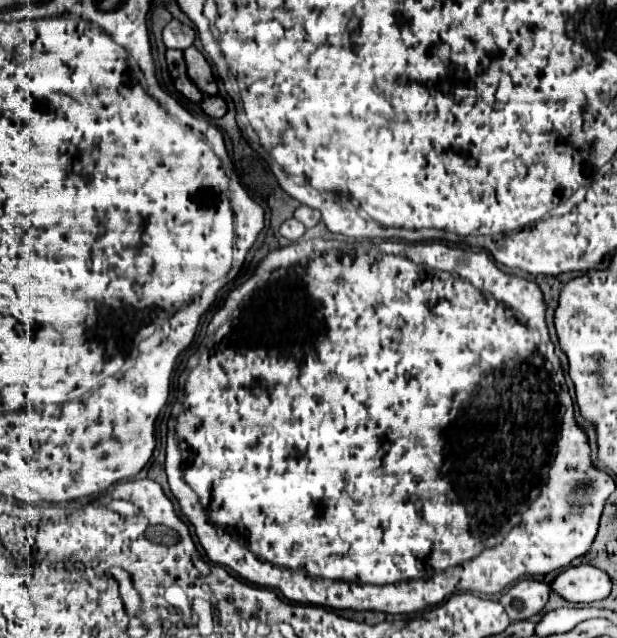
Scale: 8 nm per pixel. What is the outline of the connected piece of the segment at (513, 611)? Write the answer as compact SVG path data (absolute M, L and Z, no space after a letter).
M521 580L517 584L513 584L503 596L501 596L501 604L507 612L507 616L517 622L517 620L525 620L531 618L535 614L539 614L543 610L543 606L547 604L549 598L549 584L545 582L537 582L537 580Z

